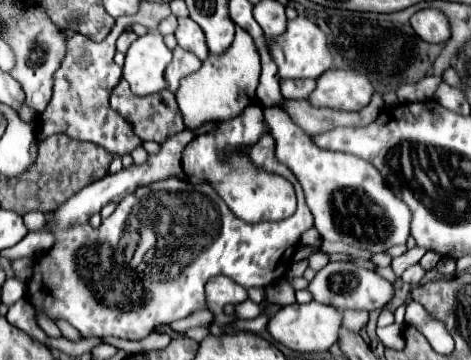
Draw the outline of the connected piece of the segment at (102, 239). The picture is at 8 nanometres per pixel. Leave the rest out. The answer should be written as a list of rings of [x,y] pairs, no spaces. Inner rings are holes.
[[[265,134],[257,144],[245,148],[245,154],[247,158],[251,160],[253,166],[261,168],[261,170],[267,170],[267,172],[275,172],[275,174],[281,174],[285,180],[289,180],[297,192],[297,210],[293,216],[285,218],[285,220],[279,220],[279,222],[264,222],[257,224],[246,223],[243,220],[238,219],[234,214],[229,212],[229,206],[223,202],[223,198],[217,194],[215,188],[211,188],[209,184],[187,184],[187,182],[179,182],[179,180],[163,180],[163,182],[157,182],[157,184],[151,184],[151,186],[145,186],[145,188],[139,188],[137,192],[133,192],[131,196],[125,196],[117,210],[105,218],[101,222],[99,228],[93,228],[91,224],[75,224],[75,226],[69,226],[69,228],[57,228],[55,222],[47,222],[45,230],[53,234],[55,242],[53,246],[43,254],[39,256],[39,262],[33,266],[33,276],[29,278],[27,282],[27,300],[31,302],[31,306],[35,308],[35,314],[39,316],[41,312],[45,312],[53,322],[57,320],[67,320],[71,326],[75,326],[83,336],[115,336],[115,338],[127,338],[127,340],[143,340],[145,336],[149,336],[157,326],[163,326],[163,324],[171,324],[175,320],[181,320],[181,318],[187,318],[191,316],[193,312],[197,310],[205,310],[207,308],[207,298],[205,298],[205,284],[215,278],[215,276],[227,276],[231,278],[233,282],[237,282],[239,286],[243,286],[245,290],[251,290],[251,288],[265,288],[269,286],[273,280],[275,280],[275,270],[277,270],[277,264],[281,260],[281,256],[285,254],[285,250],[289,250],[289,258],[293,256],[295,252],[295,246],[299,242],[299,236],[309,230],[313,226],[313,216],[311,216],[311,210],[307,210],[307,204],[305,204],[305,198],[303,198],[303,190],[297,182],[297,178],[285,168],[285,166],[279,166],[279,162],[275,162],[275,140],[271,138],[271,134]],[[127,228],[127,244],[121,244],[119,246],[119,240],[121,240],[121,234],[125,232]]]

